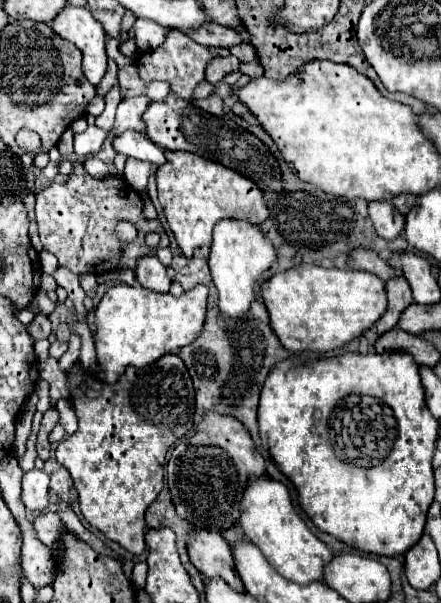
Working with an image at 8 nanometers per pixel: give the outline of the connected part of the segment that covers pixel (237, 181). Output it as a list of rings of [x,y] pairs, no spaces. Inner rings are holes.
[[[165,151],[165,155],[167,163],[157,169],[157,191],[169,229],[185,257],[191,257],[197,247],[211,245],[211,229],[221,219],[245,219],[261,225],[269,217],[261,189],[247,177],[193,153]]]

